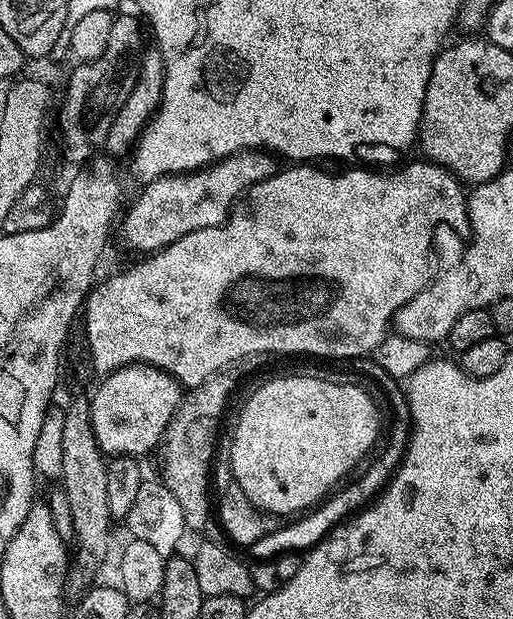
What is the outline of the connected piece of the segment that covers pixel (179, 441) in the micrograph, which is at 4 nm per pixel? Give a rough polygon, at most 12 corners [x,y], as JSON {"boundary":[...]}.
{"boundary":[[217,371],[181,398],[160,440],[162,482],[184,525],[213,518],[208,478],[236,379]]}

